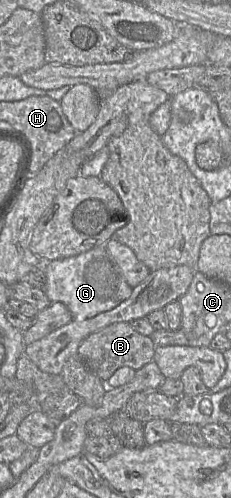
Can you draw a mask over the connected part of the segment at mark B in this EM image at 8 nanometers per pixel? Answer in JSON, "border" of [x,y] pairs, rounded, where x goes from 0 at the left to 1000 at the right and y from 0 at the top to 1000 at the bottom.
{"border":[[[511,647],[377,675],[342,693],[338,713],[381,741],[459,769],[524,737],[563,737],[589,745],[654,727],[671,697],[649,675],[597,669],[554,647]]]}

